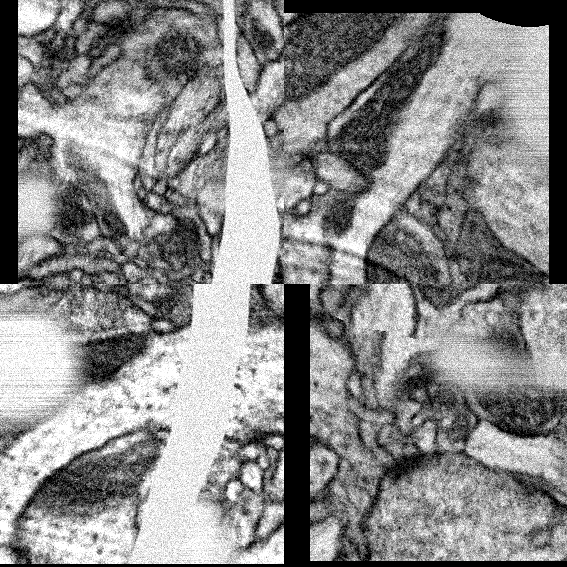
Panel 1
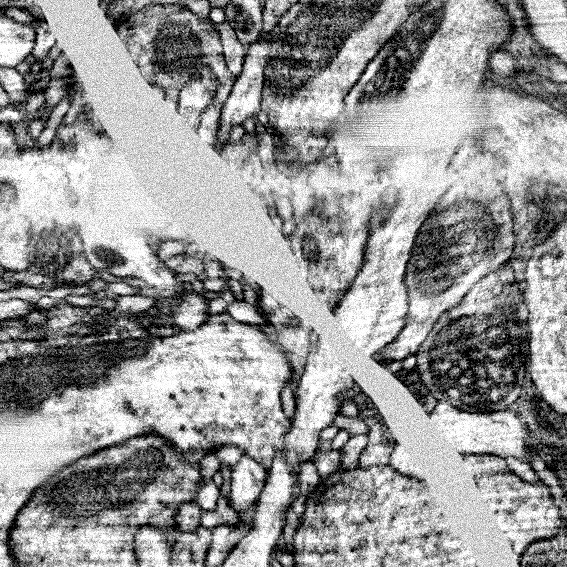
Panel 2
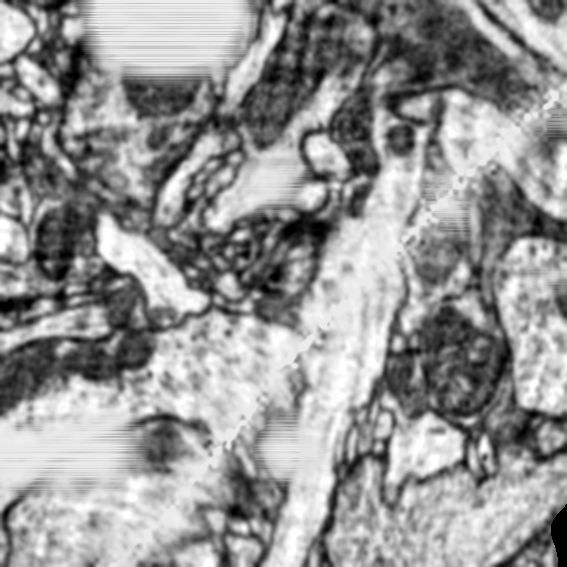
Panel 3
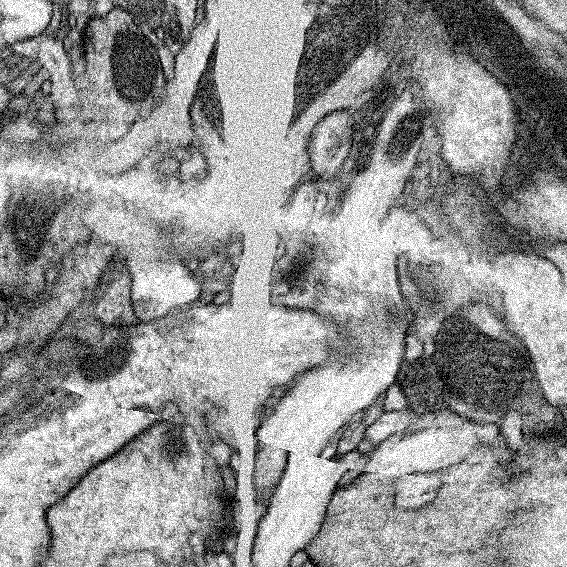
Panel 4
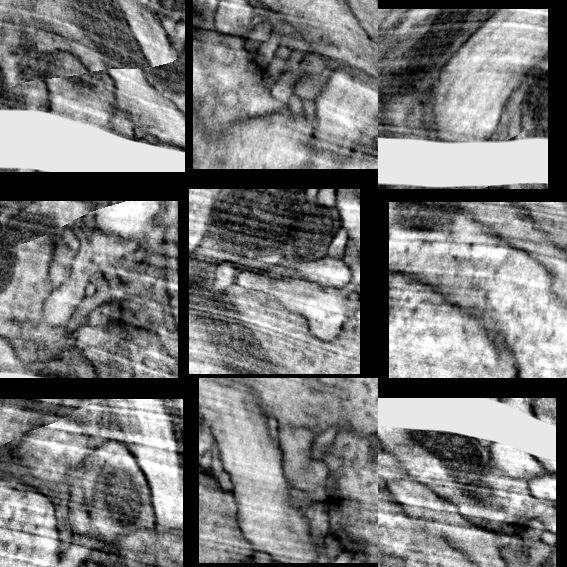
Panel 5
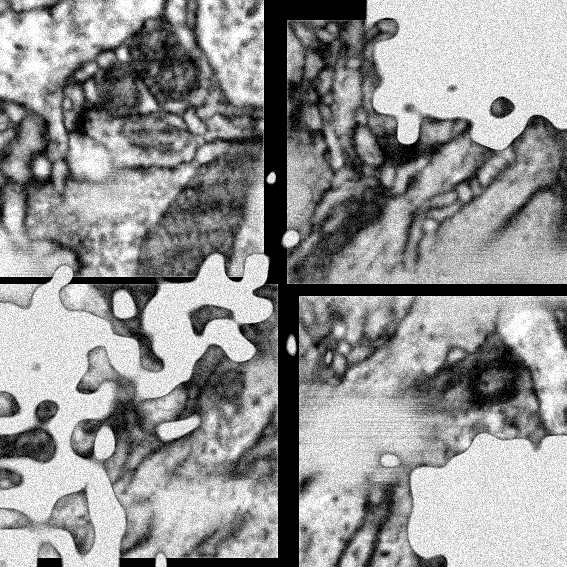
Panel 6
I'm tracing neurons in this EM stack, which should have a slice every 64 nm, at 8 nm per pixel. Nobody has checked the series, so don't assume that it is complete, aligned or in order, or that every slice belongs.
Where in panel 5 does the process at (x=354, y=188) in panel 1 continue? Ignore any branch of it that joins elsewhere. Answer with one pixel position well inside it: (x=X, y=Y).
(x=22, y=102)

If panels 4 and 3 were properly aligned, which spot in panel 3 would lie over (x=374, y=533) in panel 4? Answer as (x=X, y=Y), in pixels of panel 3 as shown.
(x=368, y=533)

